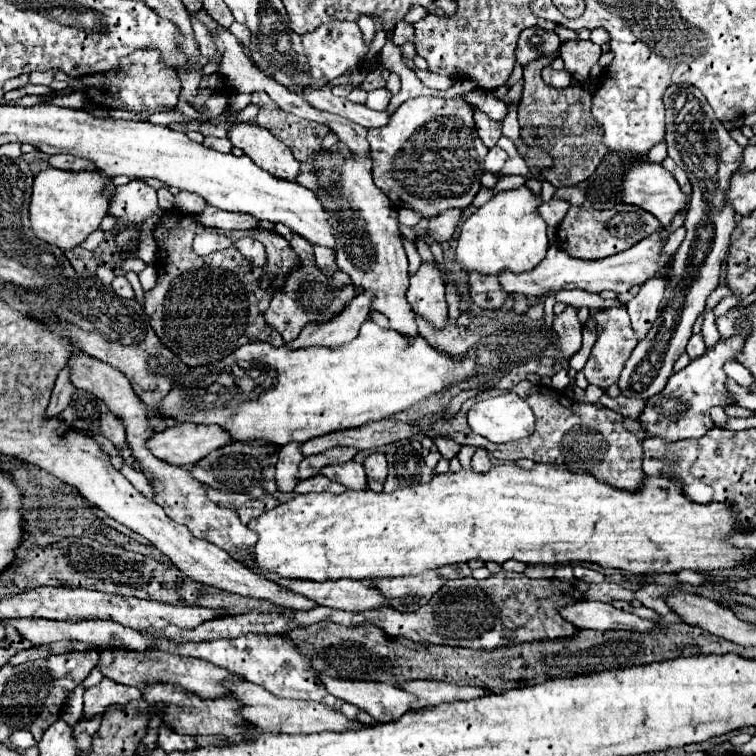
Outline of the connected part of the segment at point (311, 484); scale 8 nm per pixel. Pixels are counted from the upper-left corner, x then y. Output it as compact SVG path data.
M315 475L311 479L305 479L305 481L299 481L297 487L295 487L295 493L323 493L323 491L329 491L329 493L343 493L345 487L341 483L335 483L323 475Z

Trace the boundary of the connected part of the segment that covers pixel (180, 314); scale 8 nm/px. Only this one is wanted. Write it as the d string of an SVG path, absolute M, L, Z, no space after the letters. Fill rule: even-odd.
M171 209L167 219L155 229L157 241L157 261L155 269L159 275L157 285L145 293L145 313L151 319L151 327L157 337L173 351L177 357L189 365L199 367L213 361L219 361L231 355L235 349L247 343L271 343L273 347L281 347L285 341L273 329L269 329L263 321L263 311L269 305L269 297L273 289L261 289L259 281L265 273L279 275L297 269L297 255L291 245L277 235L275 231L265 229L249 229L249 231L225 231L233 241L237 237L253 237L259 239L267 249L267 267L261 271L253 271L249 263L241 257L235 247L211 253L207 257L199 257L191 243L203 227L195 225L195 219L179 209Z

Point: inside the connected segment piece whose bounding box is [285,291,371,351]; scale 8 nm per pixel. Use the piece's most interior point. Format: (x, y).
(344, 328)

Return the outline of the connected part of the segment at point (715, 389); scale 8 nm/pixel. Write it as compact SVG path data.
M741 315L735 325L735 335L729 339L719 339L711 349L707 349L701 357L693 359L685 369L673 373L669 377L665 389L657 393L657 397L649 397L645 411L641 413L641 427L651 435L661 435L665 439L677 441L677 439L689 439L689 437L703 437L709 429L713 429L711 419L711 407L727 407L733 395L727 389L727 375L723 371L723 365L727 361L737 361L737 353L741 353L745 339L749 337L751 321L749 315Z

